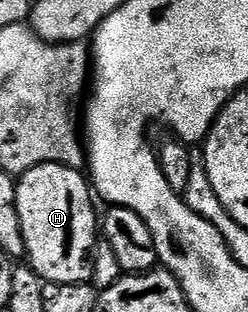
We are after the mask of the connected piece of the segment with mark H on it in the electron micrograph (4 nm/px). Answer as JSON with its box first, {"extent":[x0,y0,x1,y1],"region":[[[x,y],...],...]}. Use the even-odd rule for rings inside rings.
{"extent":[17,164,99,284],"region":[[[40,164],[17,180],[19,226],[23,226],[27,264],[51,284],[88,284],[93,278],[99,212],[97,216],[93,209],[95,196],[90,181],[81,175],[66,164]]]}

